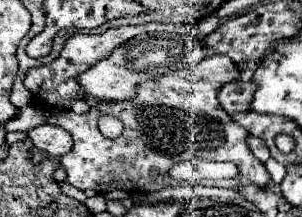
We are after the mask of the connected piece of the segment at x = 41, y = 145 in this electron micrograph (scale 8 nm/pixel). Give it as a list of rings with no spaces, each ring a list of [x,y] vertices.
[[[49,123],[29,131],[29,139],[39,151],[47,153],[49,157],[61,157],[73,149],[73,137],[67,135],[63,127],[49,125]]]

